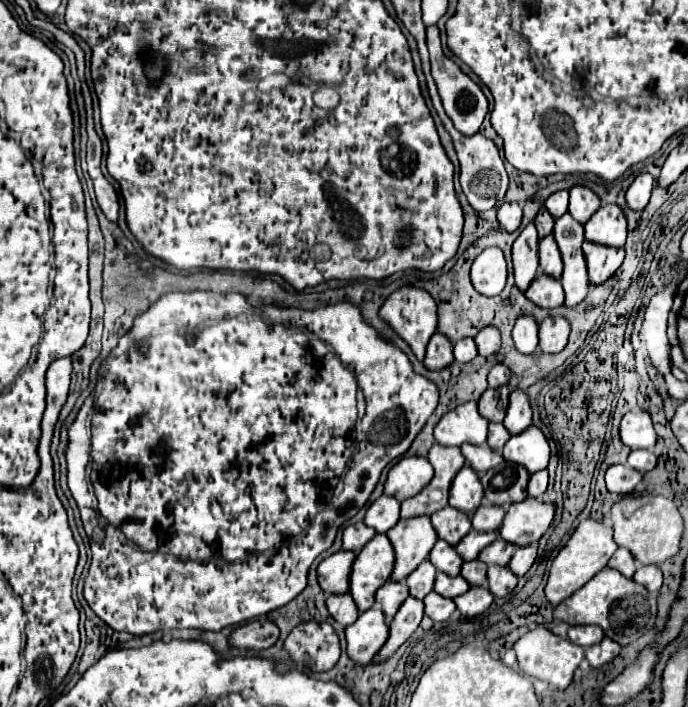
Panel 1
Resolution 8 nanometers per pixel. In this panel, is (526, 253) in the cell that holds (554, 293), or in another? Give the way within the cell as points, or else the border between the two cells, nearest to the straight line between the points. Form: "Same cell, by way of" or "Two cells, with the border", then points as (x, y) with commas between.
Two cells, with the border (525, 291), (528, 289), (528, 286), (533, 282), (533, 279), (535, 279), (537, 271), (539, 271), (539, 269)

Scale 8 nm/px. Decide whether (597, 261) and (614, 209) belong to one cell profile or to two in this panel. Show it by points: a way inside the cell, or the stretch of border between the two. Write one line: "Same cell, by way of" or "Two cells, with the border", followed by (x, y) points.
Two cells, with the border (585, 240), (589, 240), (590, 242), (595, 242), (604, 246), (616, 247), (617, 249), (624, 247)

